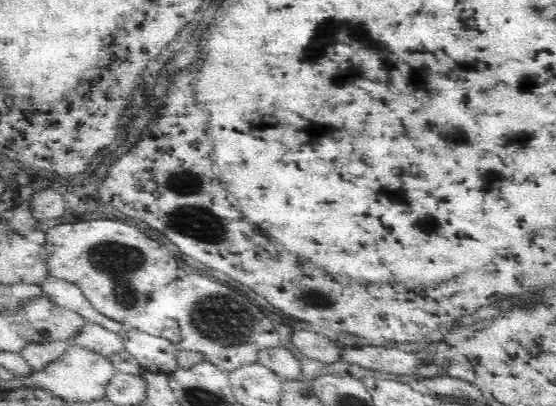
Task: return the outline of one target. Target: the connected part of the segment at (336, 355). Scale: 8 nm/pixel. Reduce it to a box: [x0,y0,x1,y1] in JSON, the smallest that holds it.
[291,329,340,363]

